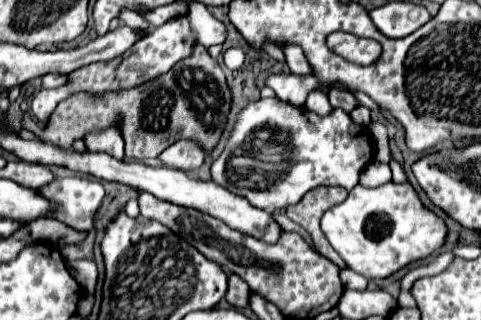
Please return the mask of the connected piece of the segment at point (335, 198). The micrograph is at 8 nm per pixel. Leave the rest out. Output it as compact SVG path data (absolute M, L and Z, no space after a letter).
M313 188L311 192L307 192L307 196L303 196L303 200L299 200L299 204L293 204L291 208L287 208L287 216L293 222L301 224L313 236L317 250L341 268L345 264L339 258L339 254L333 252L331 244L327 244L327 238L323 236L319 220L327 208L343 202L345 198L347 198L347 190L343 188Z

